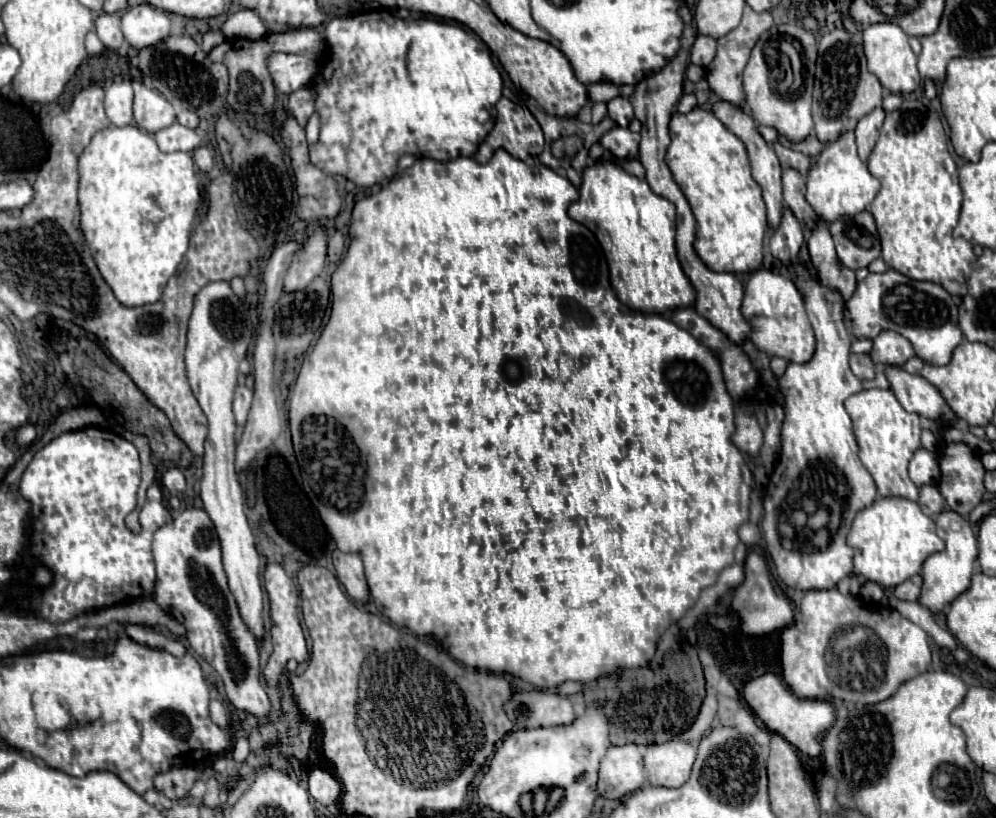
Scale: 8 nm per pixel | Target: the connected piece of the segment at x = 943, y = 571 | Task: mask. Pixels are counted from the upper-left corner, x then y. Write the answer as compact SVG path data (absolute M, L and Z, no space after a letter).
M946 511L946 515L936 517L936 531L942 541L946 541L946 549L930 555L922 567L922 591L918 603L932 613L940 613L946 605L950 605L958 595L962 595L970 587L970 579L974 573L974 563L978 559L978 541L964 517L956 511Z

